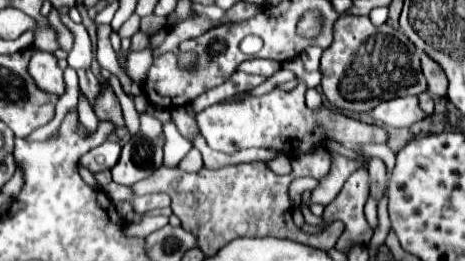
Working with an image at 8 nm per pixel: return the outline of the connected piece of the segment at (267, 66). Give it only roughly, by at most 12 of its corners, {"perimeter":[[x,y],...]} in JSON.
{"perimeter":[[247,59],[239,69],[271,77],[281,63],[271,59]]}

